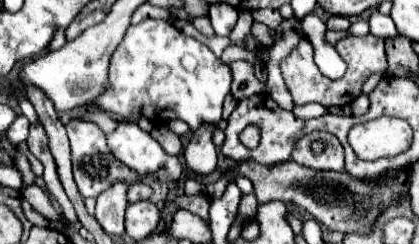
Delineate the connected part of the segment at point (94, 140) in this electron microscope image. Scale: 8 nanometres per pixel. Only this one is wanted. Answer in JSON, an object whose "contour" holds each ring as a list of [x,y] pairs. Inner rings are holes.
{"contour":[[[70,120],[66,124],[68,130],[68,138],[70,138],[70,148],[72,148],[72,166],[74,166],[74,180],[78,184],[78,190],[82,192],[82,196],[92,196],[96,198],[98,194],[102,194],[110,184],[122,180],[126,184],[134,184],[134,182],[142,182],[146,180],[144,176],[138,176],[138,172],[130,172],[130,168],[126,168],[114,154],[110,154],[108,146],[106,146],[106,138],[104,132],[92,124],[92,122],[80,122],[80,120]]]}

